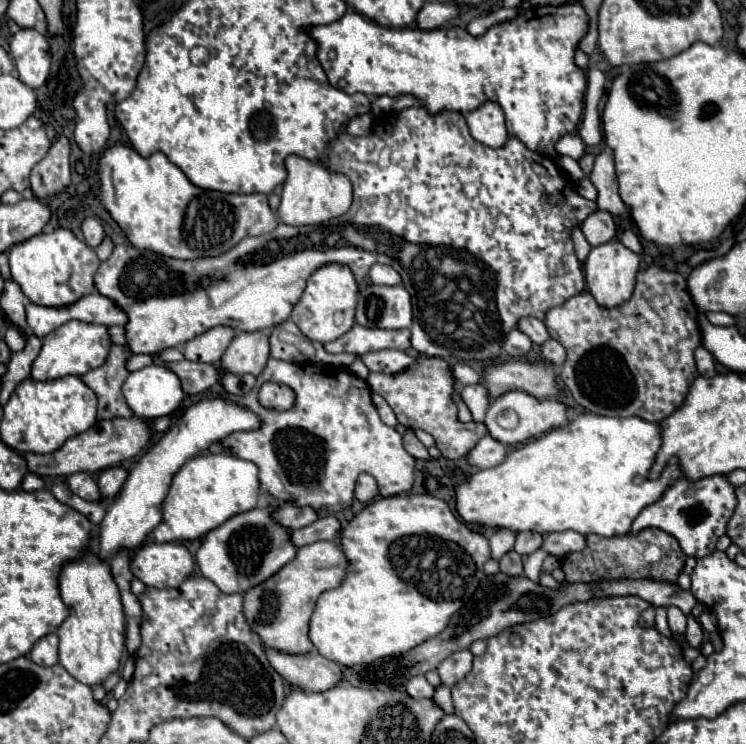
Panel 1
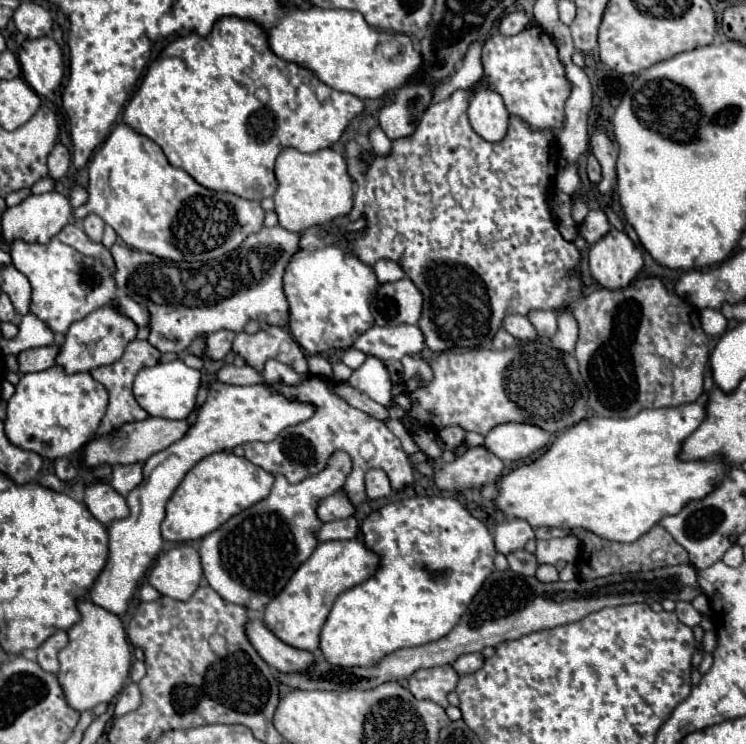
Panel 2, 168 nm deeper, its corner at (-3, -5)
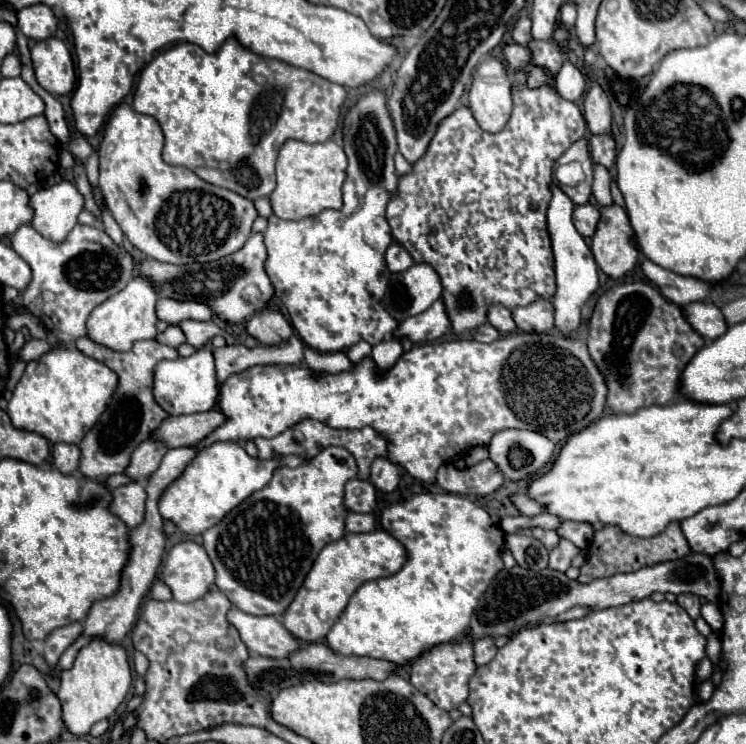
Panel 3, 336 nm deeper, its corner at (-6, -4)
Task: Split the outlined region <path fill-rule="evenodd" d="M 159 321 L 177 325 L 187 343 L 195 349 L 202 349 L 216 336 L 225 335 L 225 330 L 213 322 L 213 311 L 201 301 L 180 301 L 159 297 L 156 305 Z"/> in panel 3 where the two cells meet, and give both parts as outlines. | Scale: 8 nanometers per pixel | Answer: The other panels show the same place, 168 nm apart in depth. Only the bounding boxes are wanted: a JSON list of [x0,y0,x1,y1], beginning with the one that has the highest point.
[[156,297,213,325],[177,319,225,350]]

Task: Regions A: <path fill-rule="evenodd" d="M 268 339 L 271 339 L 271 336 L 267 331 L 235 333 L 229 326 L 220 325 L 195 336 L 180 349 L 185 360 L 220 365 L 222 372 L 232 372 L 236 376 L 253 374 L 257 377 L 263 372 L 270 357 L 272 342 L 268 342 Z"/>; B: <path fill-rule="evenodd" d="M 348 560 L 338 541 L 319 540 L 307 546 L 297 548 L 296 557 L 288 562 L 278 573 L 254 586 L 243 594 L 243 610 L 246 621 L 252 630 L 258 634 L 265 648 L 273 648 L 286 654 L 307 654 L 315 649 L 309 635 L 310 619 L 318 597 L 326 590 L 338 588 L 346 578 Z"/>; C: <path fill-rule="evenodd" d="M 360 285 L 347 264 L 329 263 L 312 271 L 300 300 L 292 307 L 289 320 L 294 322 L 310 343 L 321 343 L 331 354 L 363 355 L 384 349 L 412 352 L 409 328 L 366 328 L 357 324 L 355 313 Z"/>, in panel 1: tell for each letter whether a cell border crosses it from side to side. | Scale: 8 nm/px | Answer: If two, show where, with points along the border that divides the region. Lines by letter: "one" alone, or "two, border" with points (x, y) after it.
A: two, border (235, 333), (221, 355), (220, 364)
B: one
C: two, border (356, 324), (345, 333), (322, 344)

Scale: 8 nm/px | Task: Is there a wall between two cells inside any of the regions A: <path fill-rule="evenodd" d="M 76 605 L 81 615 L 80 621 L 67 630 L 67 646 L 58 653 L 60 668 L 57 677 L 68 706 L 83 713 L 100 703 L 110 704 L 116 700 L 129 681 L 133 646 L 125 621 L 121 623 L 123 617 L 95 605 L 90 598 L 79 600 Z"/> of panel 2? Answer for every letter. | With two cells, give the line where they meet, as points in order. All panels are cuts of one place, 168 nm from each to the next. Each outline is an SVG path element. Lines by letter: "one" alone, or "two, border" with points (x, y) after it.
A: one

